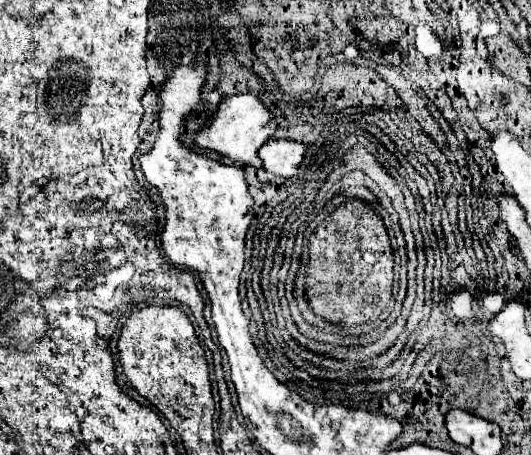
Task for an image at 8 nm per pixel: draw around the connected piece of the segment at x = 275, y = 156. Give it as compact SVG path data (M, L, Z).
M270 140L258 150L262 168L282 178L292 178L298 174L304 154L306 146L296 140Z

